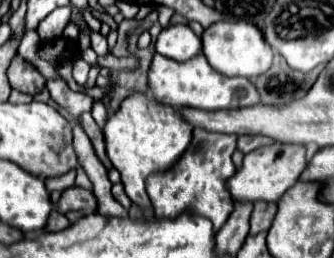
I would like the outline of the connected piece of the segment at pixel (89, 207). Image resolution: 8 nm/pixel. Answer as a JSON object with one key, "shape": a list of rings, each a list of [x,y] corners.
{"shape":[[[77,185],[67,187],[59,199],[59,211],[61,213],[67,213],[67,211],[91,213],[91,211],[95,211],[95,207],[97,207],[97,197],[91,191],[77,187]]]}

